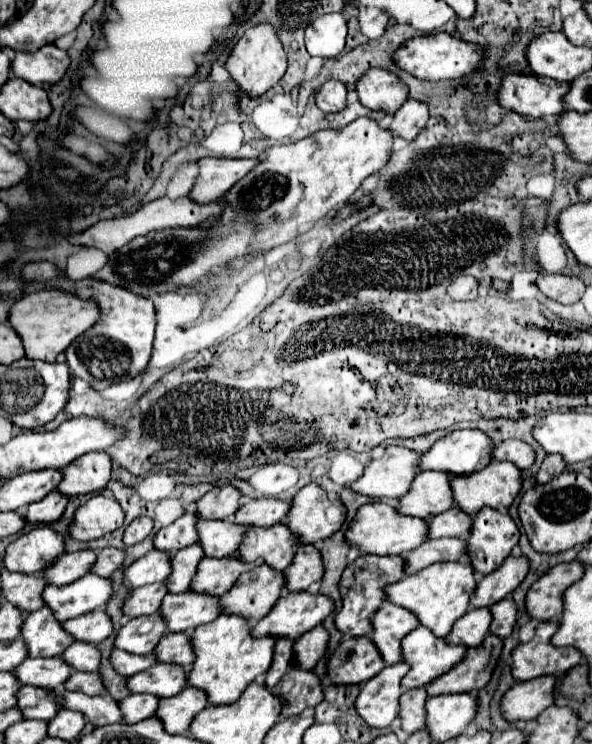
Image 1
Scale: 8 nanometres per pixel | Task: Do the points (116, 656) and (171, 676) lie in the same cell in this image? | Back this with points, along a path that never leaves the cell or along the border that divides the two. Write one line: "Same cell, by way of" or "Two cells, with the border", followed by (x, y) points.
Two cells, with the border (127, 678), (140, 671), (144, 671), (148, 667), (152, 667), (157, 662)

